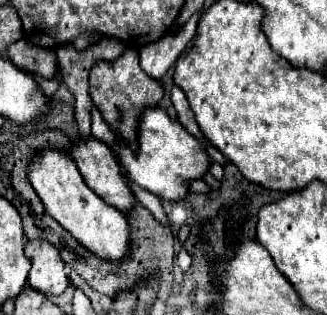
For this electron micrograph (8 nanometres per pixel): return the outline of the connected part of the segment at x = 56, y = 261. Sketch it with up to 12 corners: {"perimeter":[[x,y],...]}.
{"perimeter":[[28,240],[28,284],[58,296],[68,286],[64,260],[48,240]]}

